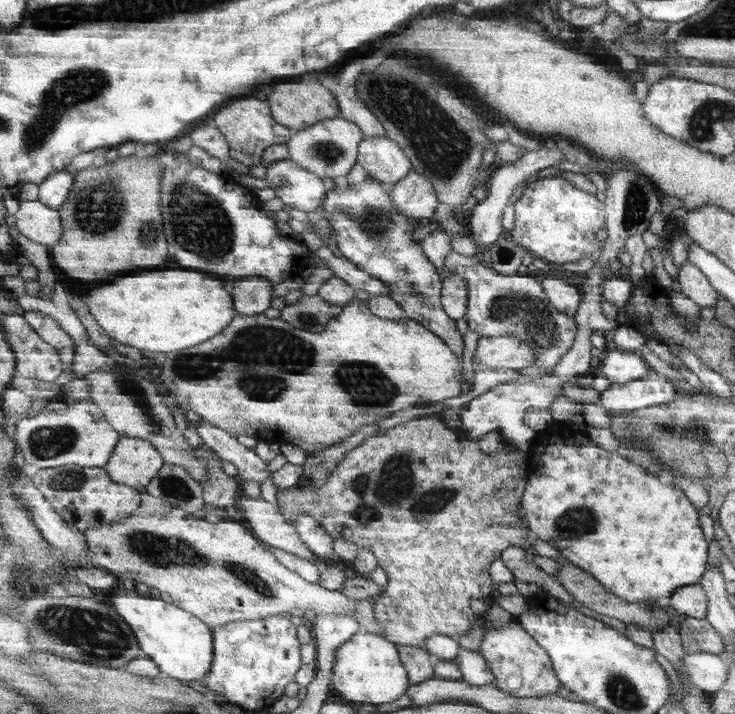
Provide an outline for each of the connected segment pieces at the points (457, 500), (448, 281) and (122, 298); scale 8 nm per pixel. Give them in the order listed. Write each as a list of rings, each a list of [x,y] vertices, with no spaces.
[[[440,413],[425,414],[373,435],[357,448],[346,452],[345,458],[337,463],[331,476],[320,487],[311,488],[309,485],[305,485],[303,481],[293,488],[278,490],[278,506],[291,521],[296,520],[298,516],[302,516],[302,512],[306,512],[308,516],[318,520],[320,525],[335,540],[346,540],[355,543],[360,548],[370,550],[377,557],[378,567],[383,568],[389,574],[389,582],[385,588],[385,593],[375,598],[376,602],[373,606],[374,612],[382,624],[381,635],[379,636],[384,636],[386,640],[392,641],[393,644],[398,646],[413,646],[427,650],[425,641],[429,637],[444,635],[458,638],[467,635],[469,630],[473,630],[475,622],[480,623],[478,616],[471,610],[471,600],[478,599],[481,601],[493,592],[496,585],[490,574],[490,568],[496,560],[501,558],[503,550],[507,550],[511,546],[523,548],[528,542],[528,530],[524,527],[524,520],[522,519],[524,518],[522,515],[523,498],[528,483],[526,463],[527,449],[522,450],[515,445],[507,444],[499,452],[486,453],[477,441],[467,438],[463,440],[457,430],[453,430],[452,427],[445,424]]]
[[[451,274],[450,277],[444,279],[442,304],[453,320],[465,319],[465,316],[467,316],[469,294],[470,287],[464,276]]]
[[[141,270],[133,276],[121,276],[89,288],[86,294],[88,313],[91,313],[114,340],[133,346],[141,352],[167,353],[197,346],[209,338],[225,332],[226,326],[237,316],[263,315],[271,308],[273,283],[264,276],[245,280],[229,280],[193,270]]]

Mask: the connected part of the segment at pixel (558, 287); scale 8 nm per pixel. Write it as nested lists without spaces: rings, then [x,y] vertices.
[[[561,273],[555,278],[545,277],[541,284],[544,285],[545,292],[548,293],[549,300],[555,308],[569,316],[574,317],[577,314],[583,302],[582,289],[579,290],[573,284],[569,284],[569,280]]]

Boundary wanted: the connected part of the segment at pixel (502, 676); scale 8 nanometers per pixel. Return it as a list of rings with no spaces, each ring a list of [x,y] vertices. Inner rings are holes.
[[[514,618],[503,627],[495,627],[490,623],[489,628],[485,629],[480,649],[493,671],[495,686],[519,698],[558,694],[562,682],[557,676],[550,654],[525,631],[518,619]]]

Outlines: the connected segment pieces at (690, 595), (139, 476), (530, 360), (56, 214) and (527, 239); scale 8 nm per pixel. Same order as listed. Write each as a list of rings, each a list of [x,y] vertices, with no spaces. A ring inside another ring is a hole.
[[[689,585],[677,590],[670,605],[681,617],[706,619],[709,609],[708,593],[699,585]]]
[[[122,435],[105,468],[114,481],[141,490],[147,488],[165,465],[164,456],[154,444]]]
[[[516,336],[480,337],[474,360],[491,369],[520,369],[535,366],[536,350]]]
[[[19,201],[19,210],[14,216],[16,230],[31,241],[51,247],[63,238],[62,216],[59,210],[47,206],[47,203]]]
[[[560,176],[537,179],[515,202],[515,226],[508,237],[554,267],[577,262],[604,244],[607,205],[593,193],[579,190]]]

